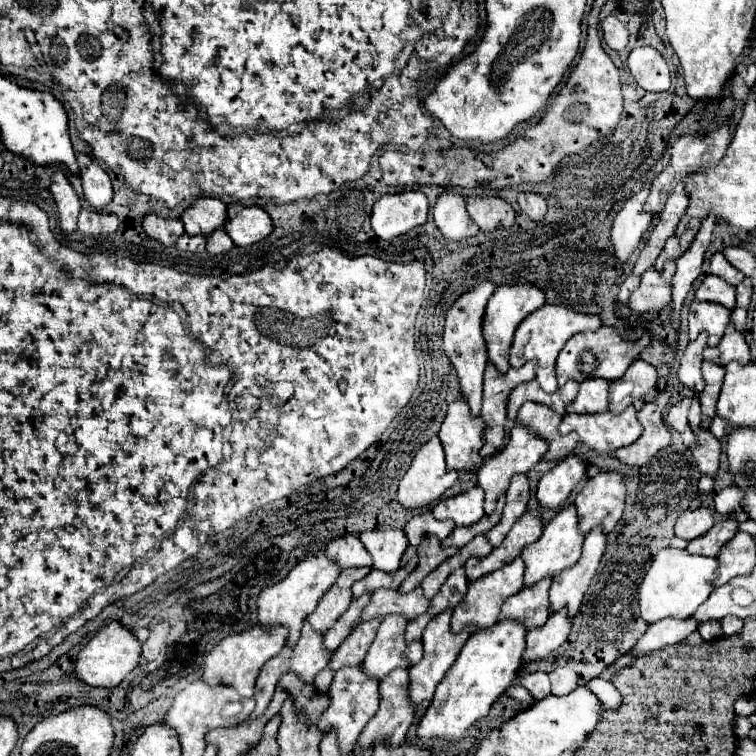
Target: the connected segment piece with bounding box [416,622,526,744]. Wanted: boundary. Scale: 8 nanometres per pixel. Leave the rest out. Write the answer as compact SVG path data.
M496 622L490 630L478 630L472 634L454 662L454 668L446 672L446 678L436 686L434 698L418 724L418 738L422 742L440 740L456 744L464 738L466 730L480 718L484 718L496 698L510 686L520 672L520 656L526 648L526 630L516 622Z

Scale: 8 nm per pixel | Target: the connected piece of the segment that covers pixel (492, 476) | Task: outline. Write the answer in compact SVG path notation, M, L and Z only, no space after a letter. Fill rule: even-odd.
M514 424L514 426L510 428L510 440L508 440L508 444L506 444L498 454L494 454L492 458L488 458L482 468L476 470L476 474L478 474L478 484L482 486L482 490L484 490L484 494L486 494L486 502L484 502L484 512L486 512L486 514L492 514L492 510L494 510L500 494L508 492L510 478L512 478L514 474L526 474L530 468L534 468L534 466L542 460L542 456L544 456L546 450L548 450L548 444L546 444L544 440L540 440L538 436L534 436L526 426Z

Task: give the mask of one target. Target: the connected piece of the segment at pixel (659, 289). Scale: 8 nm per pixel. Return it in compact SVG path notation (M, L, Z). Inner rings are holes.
M666 262L664 270L646 270L640 286L634 290L630 300L630 310L636 314L660 312L672 302L672 278L676 274L676 264Z

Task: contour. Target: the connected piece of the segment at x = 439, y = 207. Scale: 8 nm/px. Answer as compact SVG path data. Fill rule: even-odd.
M444 192L434 204L434 222L442 236L450 242L462 242L478 234L478 226L470 220L464 198L460 194Z

